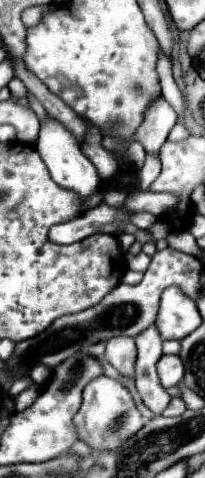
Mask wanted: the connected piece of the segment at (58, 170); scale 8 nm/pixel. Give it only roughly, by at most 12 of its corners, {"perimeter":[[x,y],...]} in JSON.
{"perimeter":[[56,120],[36,150],[52,180],[80,200],[102,188],[94,164]]}

